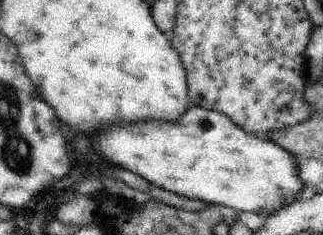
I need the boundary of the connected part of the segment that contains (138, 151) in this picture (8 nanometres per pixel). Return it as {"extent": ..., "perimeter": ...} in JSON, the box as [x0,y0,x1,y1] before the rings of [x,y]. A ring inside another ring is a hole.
{"extent":[94,106,307,214],"perimeter":[[[191,106],[180,119],[174,123],[150,121],[150,123],[134,123],[128,127],[112,127],[100,135],[94,135],[96,151],[108,159],[108,165],[122,167],[124,171],[132,171],[134,175],[144,177],[145,181],[159,189],[188,197],[200,199],[214,206],[232,207],[237,212],[260,211],[266,207],[270,214],[289,204],[297,197],[307,195],[305,184],[296,175],[294,157],[278,147],[272,141],[258,139],[252,133],[242,131],[232,123],[227,115],[216,110]]]}

